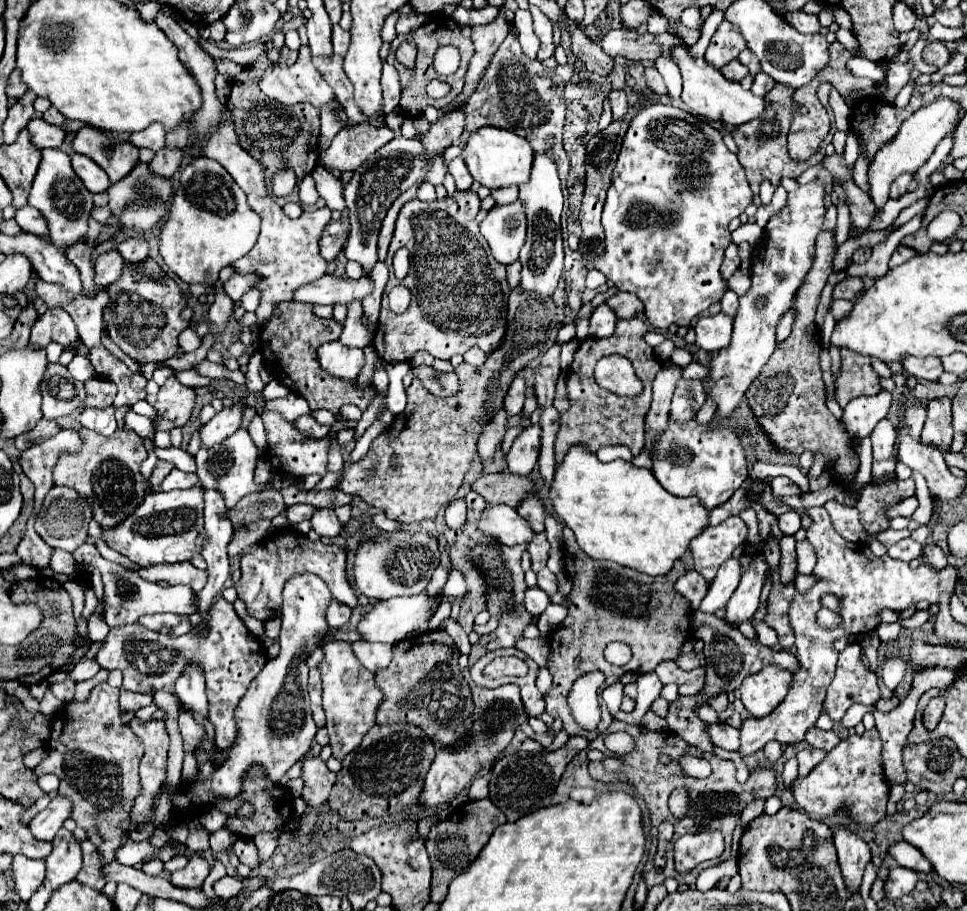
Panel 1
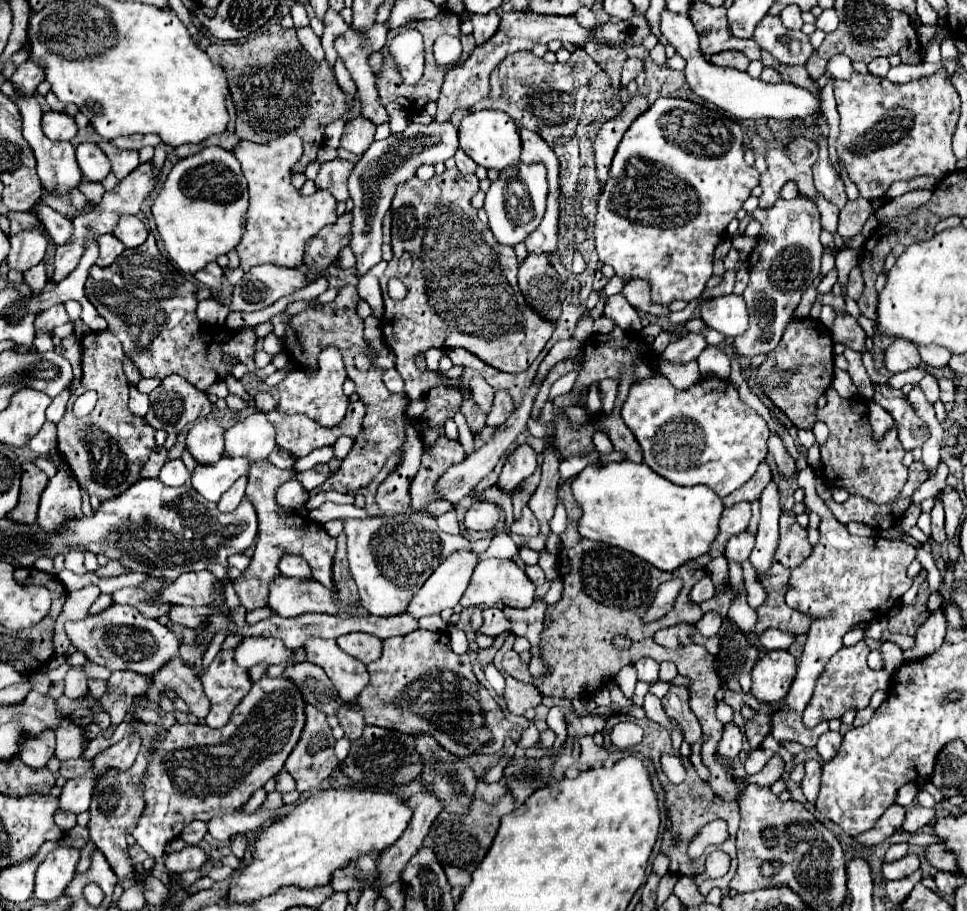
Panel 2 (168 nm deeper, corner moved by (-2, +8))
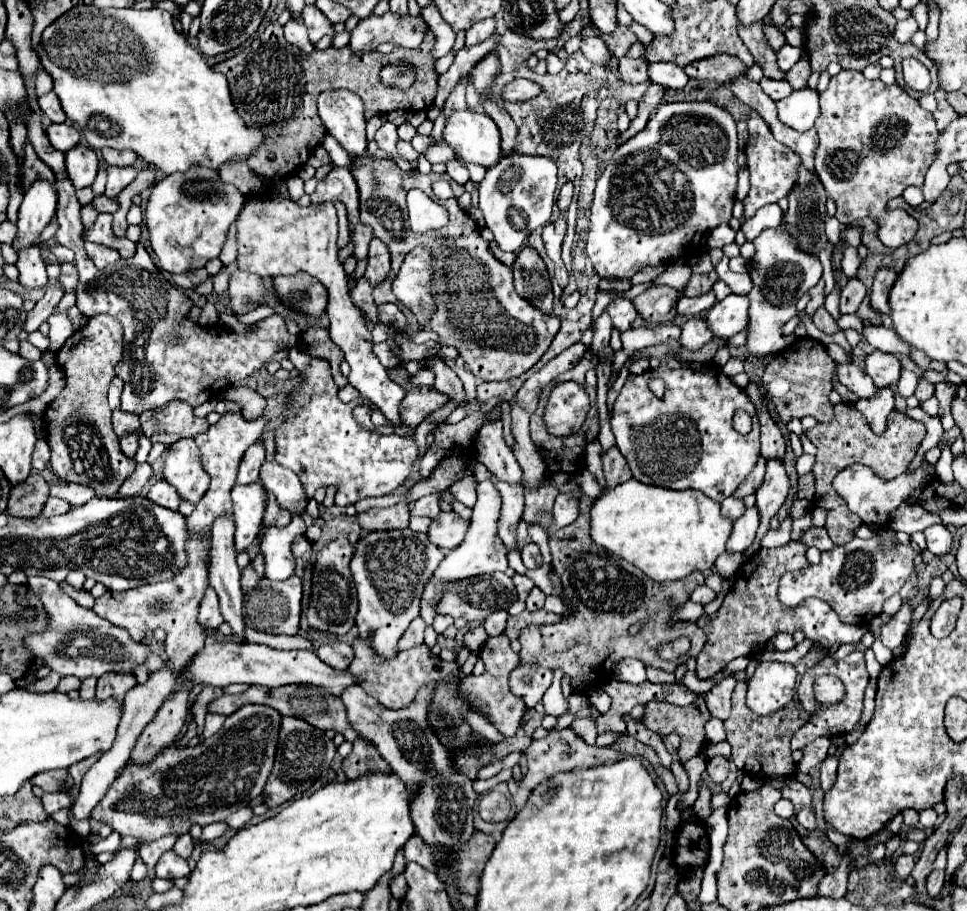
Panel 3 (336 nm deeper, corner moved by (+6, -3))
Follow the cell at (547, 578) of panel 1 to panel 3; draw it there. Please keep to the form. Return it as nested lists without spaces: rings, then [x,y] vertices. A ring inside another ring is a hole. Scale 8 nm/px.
[[[516,573],[512,579],[514,579],[516,591],[518,591],[518,599],[520,599],[520,601],[526,601],[526,597],[530,595],[530,591],[532,591],[534,583],[532,583],[526,575],[518,575],[518,573]]]

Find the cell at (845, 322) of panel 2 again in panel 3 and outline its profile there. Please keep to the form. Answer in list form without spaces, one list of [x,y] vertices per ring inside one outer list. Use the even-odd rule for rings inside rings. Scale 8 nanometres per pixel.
[[[820,307],[815,312],[812,321],[826,335],[836,335],[840,331],[840,327],[836,325],[836,319],[824,307]]]

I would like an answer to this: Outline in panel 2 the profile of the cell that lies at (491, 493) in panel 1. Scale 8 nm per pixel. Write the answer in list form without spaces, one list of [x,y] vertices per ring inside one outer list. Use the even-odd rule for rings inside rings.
[[[570,482],[562,488],[558,488],[558,496],[566,504],[566,514],[568,514],[568,528],[566,532],[560,534],[562,548],[558,554],[558,572],[564,582],[564,594],[558,604],[552,604],[546,608],[544,616],[544,630],[540,634],[540,656],[542,660],[550,666],[550,672],[544,676],[534,678],[528,672],[528,664],[520,660],[520,654],[506,652],[502,666],[504,670],[526,684],[534,684],[544,696],[554,696],[554,698],[588,698],[592,696],[598,688],[602,688],[606,682],[614,680],[618,670],[622,666],[634,664],[638,658],[650,656],[656,662],[670,660],[678,666],[678,674],[692,678],[692,688],[690,688],[690,708],[700,720],[702,732],[708,736],[708,742],[702,746],[702,760],[710,768],[710,780],[708,786],[716,796],[720,796],[726,802],[736,800],[736,782],[734,776],[728,774],[726,766],[716,764],[716,744],[722,736],[724,724],[716,718],[716,698],[714,694],[720,688],[718,674],[712,670],[712,656],[706,652],[704,646],[692,646],[692,648],[680,648],[680,650],[668,650],[662,648],[654,642],[654,634],[660,628],[668,628],[672,624],[680,622],[696,622],[700,618],[700,606],[690,600],[690,590],[692,586],[706,576],[704,566],[698,562],[690,560],[682,564],[674,572],[662,572],[654,568],[652,564],[644,562],[642,558],[614,546],[606,546],[604,542],[590,542],[578,534],[578,518],[582,516],[582,510],[578,510],[578,502],[574,502],[574,496],[570,494]],[[672,578],[682,578],[684,588],[682,596],[676,602],[676,608],[668,612],[662,620],[652,622],[650,626],[642,626],[642,616],[646,608],[652,604],[656,588]],[[614,636],[624,636],[632,642],[632,646],[622,652],[614,646]]]

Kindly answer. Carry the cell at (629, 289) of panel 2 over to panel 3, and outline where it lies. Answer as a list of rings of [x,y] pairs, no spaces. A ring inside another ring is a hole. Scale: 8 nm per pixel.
[[[650,287],[644,293],[640,293],[632,303],[638,311],[638,315],[654,325],[670,323],[676,317],[676,289],[672,287]]]

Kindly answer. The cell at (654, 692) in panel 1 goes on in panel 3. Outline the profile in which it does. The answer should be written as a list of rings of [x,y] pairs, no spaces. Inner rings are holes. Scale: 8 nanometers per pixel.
[[[622,659],[614,669],[614,679],[630,685],[640,685],[646,681],[646,667],[638,659]]]

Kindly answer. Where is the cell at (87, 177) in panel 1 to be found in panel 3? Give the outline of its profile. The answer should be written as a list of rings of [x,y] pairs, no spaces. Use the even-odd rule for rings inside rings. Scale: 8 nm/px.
[[[76,145],[66,153],[66,169],[76,189],[90,187],[98,173],[98,157],[90,147]]]

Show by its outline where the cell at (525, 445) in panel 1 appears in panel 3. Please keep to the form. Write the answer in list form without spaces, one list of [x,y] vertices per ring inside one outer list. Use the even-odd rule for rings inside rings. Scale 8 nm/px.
[[[496,479],[494,487],[502,497],[500,519],[498,519],[498,535],[506,547],[516,547],[516,527],[524,509],[524,487],[522,483],[506,483]]]

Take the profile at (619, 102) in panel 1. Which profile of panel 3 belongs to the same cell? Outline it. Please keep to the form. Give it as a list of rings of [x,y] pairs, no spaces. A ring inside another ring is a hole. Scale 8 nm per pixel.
[[[622,57],[620,59],[620,69],[618,69],[618,73],[620,73],[620,79],[624,81],[624,83],[644,83],[646,79],[648,79],[648,75],[646,75],[646,63],[642,61],[642,59],[628,59],[628,57]]]

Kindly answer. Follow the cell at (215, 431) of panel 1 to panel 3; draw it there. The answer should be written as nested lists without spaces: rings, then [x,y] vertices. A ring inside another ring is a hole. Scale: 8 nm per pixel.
[[[182,439],[170,445],[166,463],[164,463],[164,479],[176,487],[180,497],[198,503],[208,489],[210,475],[202,467],[200,451],[192,439]]]

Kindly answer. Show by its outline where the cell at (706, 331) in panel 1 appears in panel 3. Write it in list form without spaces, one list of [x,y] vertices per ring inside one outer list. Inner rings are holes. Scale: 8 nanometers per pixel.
[[[728,295],[706,311],[706,325],[714,337],[728,339],[746,329],[748,301],[744,295]]]

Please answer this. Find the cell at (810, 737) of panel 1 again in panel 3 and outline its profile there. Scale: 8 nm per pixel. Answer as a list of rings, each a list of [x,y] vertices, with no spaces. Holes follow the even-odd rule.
[[[828,755],[822,765],[820,765],[820,783],[822,783],[822,789],[830,789],[830,785],[834,783],[834,777],[836,777],[836,767],[838,767],[838,759],[834,755]]]

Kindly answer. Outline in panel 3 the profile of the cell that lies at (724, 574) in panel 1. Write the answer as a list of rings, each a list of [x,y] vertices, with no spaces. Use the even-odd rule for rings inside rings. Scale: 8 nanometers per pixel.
[[[752,507],[752,509],[746,509],[740,519],[734,521],[732,535],[726,543],[726,551],[744,553],[752,545],[752,541],[756,537],[756,529],[758,529],[758,511],[756,511],[756,507]]]

